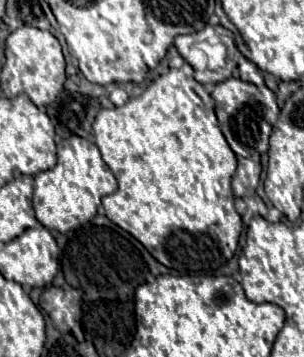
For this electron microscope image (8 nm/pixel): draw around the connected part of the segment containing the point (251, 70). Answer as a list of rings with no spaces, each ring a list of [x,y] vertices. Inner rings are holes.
[[[241,58],[237,64],[239,64],[239,75],[242,80],[251,82],[258,87],[264,85],[263,72],[254,63]]]

